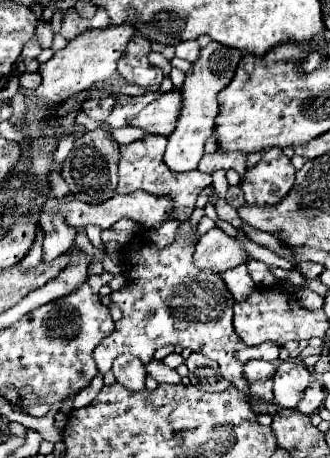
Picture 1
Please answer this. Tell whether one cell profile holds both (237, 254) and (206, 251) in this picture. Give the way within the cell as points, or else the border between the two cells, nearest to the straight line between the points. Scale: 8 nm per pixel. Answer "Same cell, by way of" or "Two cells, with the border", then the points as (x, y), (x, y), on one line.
Same cell, by way of (221, 256)

